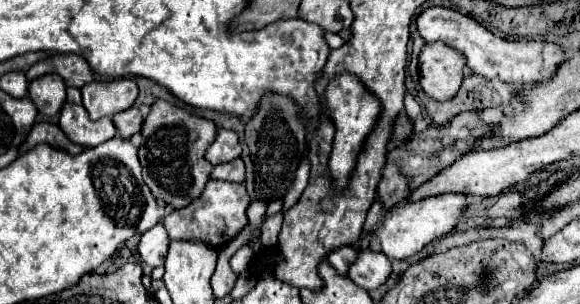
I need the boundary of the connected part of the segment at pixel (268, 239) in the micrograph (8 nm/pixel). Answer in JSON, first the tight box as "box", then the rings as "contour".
{"box":[259,213,283,247],"contour":[[[275,213],[275,215],[269,215],[263,225],[261,225],[261,233],[259,233],[259,243],[263,247],[275,247],[277,245],[277,235],[279,235],[279,229],[281,229],[281,219],[283,219],[283,213]]]}

